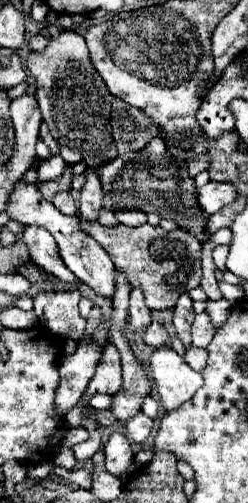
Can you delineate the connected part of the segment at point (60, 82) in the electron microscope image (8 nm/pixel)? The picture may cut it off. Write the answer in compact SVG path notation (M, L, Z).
M60 32L42 52L32 52L26 68L38 82L38 106L50 128L52 138L60 148L66 164L84 162L88 168L98 168L118 156L118 148L110 128L110 92L106 82L90 64L86 42L76 32Z

